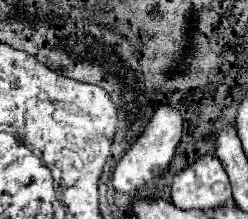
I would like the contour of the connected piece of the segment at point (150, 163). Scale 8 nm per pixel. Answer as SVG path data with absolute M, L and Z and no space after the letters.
M158 104L152 118L148 120L144 132L140 134L140 138L132 144L132 148L120 158L120 162L116 164L114 172L112 172L112 184L118 192L126 192L126 194L134 194L136 190L140 190L148 180L154 178L154 168L156 166L168 166L170 160L174 158L176 146L180 142L182 136L182 116L178 110L174 110L168 104Z

